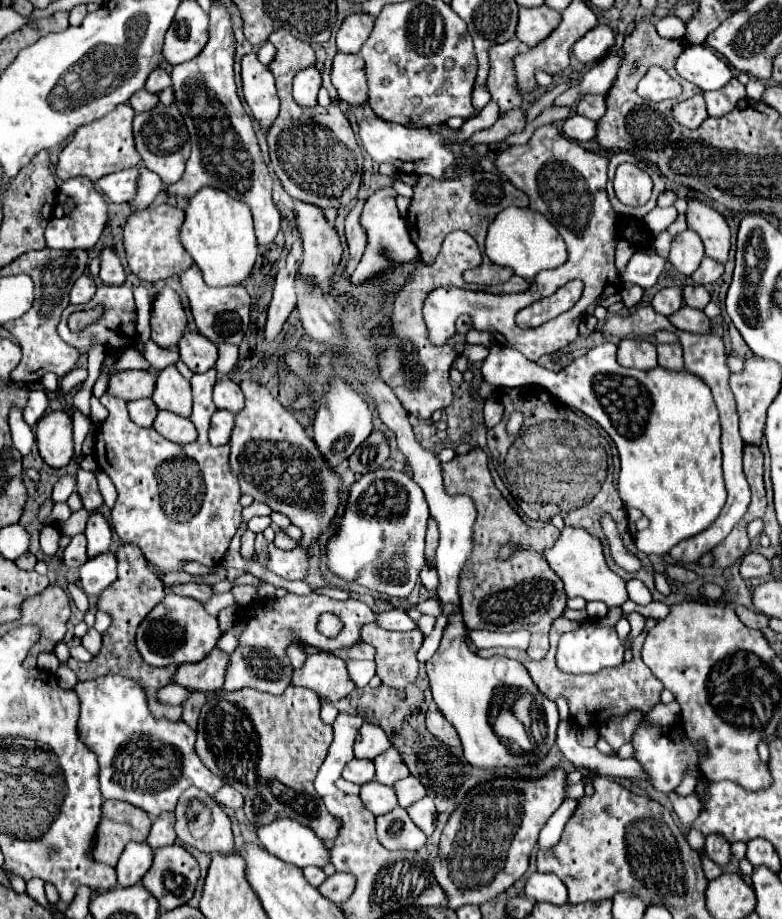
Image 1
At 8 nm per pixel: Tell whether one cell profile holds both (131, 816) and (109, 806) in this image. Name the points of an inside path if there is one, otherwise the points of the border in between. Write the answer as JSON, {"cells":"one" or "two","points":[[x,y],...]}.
{"cells":"one","points":[[119,816]]}

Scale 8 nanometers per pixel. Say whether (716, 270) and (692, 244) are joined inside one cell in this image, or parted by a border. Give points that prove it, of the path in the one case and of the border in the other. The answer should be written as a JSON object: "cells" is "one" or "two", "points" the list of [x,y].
{"cells":"two","points":[[691,277],[694,274],[694,271],[698,269],[700,263],[702,262],[702,259],[705,256]]}

